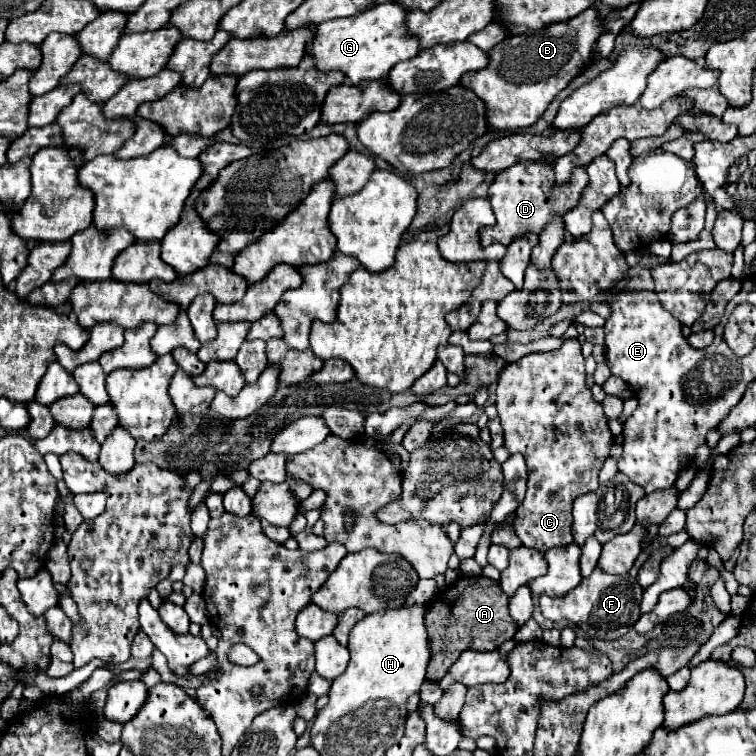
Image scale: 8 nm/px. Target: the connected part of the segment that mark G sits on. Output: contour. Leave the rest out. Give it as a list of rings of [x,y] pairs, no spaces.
[[[386,2],[350,18],[322,22],[318,26],[314,44],[308,46],[308,54],[316,58],[318,70],[340,70],[352,84],[386,78],[394,64],[414,58],[420,50],[420,40],[414,38],[406,28],[406,14],[406,8],[398,6],[396,2]]]

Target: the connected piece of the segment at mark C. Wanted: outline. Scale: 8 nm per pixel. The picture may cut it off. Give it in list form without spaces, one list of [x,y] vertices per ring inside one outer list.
[[[568,340],[558,350],[530,354],[514,364],[506,364],[498,376],[496,408],[504,428],[504,446],[510,452],[520,452],[526,458],[528,466],[528,490],[522,506],[516,510],[518,522],[514,522],[514,530],[524,546],[536,548],[540,552],[574,542],[572,502],[580,494],[598,488],[598,472],[610,456],[610,448],[614,444],[614,436],[608,428],[608,418],[602,406],[592,398],[584,378],[584,356],[580,352],[578,340]]]

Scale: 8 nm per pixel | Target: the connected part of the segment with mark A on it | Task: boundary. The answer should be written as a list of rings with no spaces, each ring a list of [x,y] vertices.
[[[460,576],[452,588],[440,590],[428,604],[428,614],[426,614],[426,626],[430,630],[430,646],[432,646],[432,658],[428,664],[428,680],[440,680],[446,670],[458,660],[458,656],[464,650],[494,650],[502,642],[512,640],[518,624],[512,620],[508,614],[508,596],[502,594],[502,588],[498,582],[488,580],[484,576]]]

